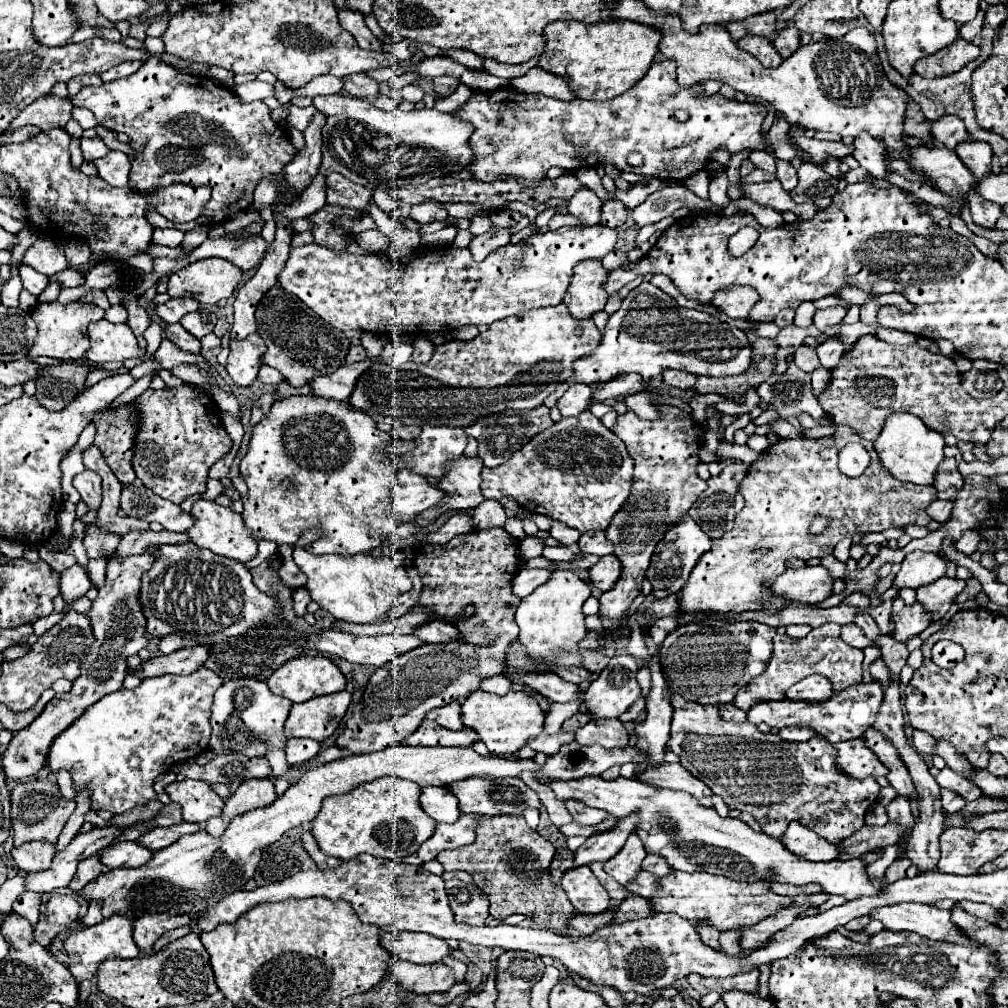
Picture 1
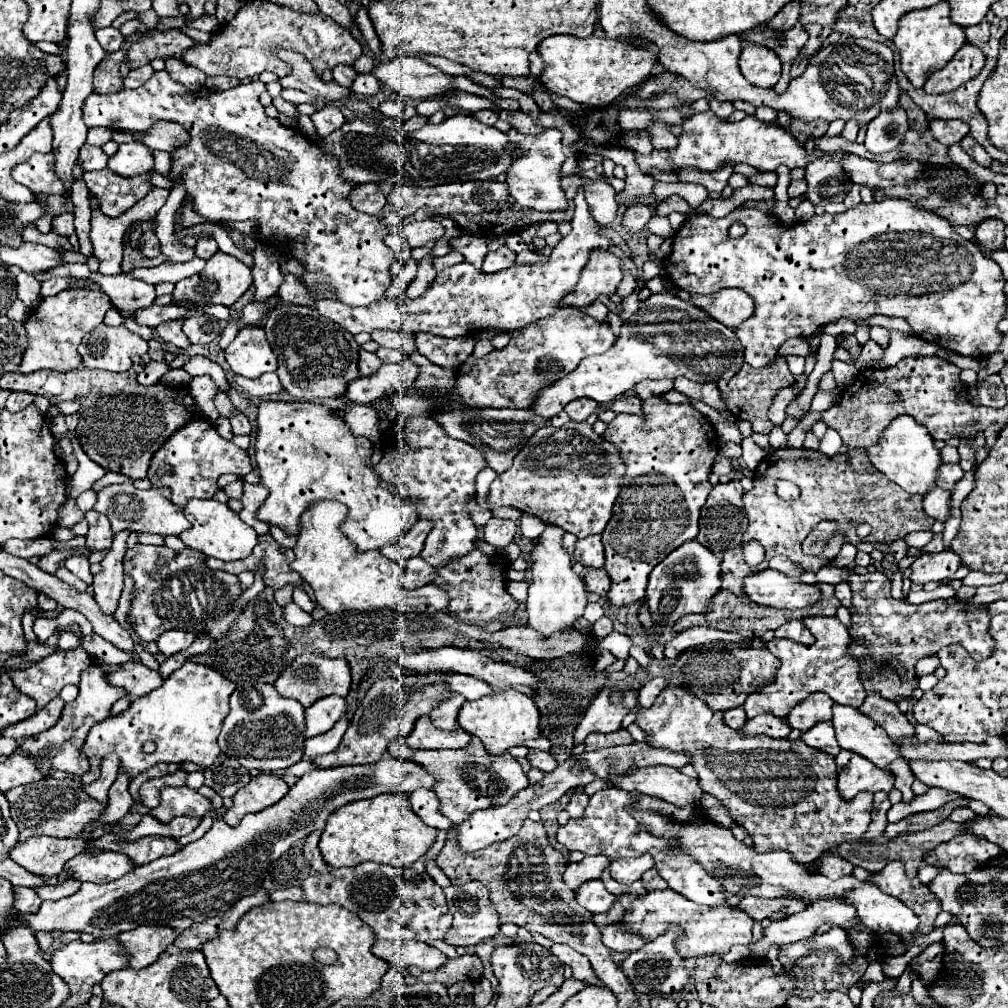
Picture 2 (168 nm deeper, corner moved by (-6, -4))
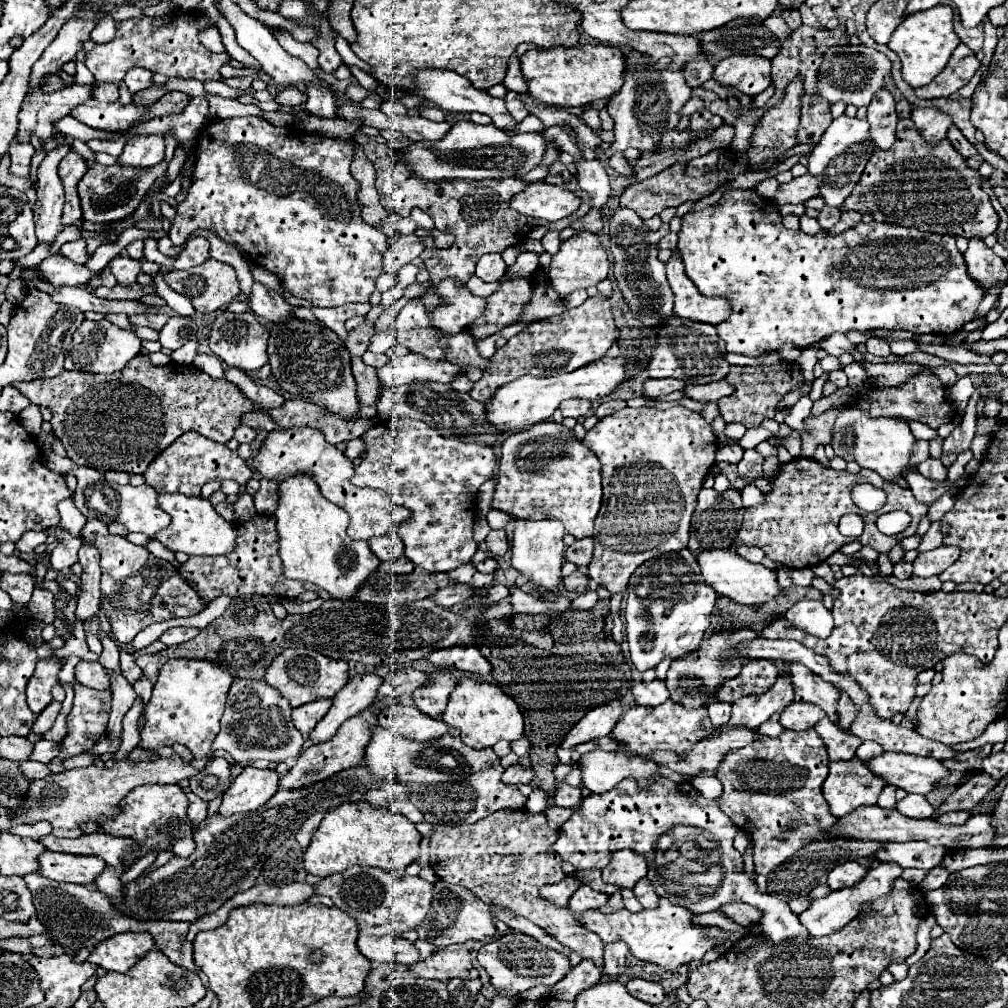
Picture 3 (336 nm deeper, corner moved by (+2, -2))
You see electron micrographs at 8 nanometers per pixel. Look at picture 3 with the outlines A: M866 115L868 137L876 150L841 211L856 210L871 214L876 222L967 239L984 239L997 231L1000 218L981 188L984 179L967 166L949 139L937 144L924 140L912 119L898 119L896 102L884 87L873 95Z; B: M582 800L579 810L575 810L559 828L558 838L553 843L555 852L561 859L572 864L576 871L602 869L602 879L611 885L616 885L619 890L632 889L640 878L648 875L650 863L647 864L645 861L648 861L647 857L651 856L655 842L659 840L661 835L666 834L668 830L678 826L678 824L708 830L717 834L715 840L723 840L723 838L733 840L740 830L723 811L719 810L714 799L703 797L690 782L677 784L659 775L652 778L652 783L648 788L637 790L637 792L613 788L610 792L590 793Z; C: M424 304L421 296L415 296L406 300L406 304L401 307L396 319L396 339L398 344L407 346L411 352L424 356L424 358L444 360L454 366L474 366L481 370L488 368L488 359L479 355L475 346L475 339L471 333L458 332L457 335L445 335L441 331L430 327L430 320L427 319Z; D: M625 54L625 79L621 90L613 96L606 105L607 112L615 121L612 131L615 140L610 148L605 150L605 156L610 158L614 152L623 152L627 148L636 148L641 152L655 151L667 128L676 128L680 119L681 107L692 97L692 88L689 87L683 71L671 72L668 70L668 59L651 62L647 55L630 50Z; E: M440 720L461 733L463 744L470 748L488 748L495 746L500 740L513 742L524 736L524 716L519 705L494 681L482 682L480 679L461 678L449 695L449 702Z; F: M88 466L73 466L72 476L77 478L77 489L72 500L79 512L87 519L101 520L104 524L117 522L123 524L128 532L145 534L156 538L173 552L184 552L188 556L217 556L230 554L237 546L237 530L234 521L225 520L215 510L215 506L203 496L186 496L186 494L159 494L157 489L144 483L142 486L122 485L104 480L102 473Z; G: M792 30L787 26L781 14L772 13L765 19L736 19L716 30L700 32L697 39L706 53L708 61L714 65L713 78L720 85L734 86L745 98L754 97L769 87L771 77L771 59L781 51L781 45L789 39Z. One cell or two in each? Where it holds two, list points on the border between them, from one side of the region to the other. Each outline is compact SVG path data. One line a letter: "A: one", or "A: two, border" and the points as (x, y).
A: two, border (898, 119), (892, 145), (886, 150), (876, 149)
B: two, border (646, 857), (637, 854), (628, 847), (624, 847), (616, 850), (602, 869)
C: one
D: one
E: one
F: two, border (159, 494), (157, 496), (158, 505), (170, 517), (170, 522), (154, 537)
G: two, border (770, 59), (755, 53), (732, 53), (714, 65)

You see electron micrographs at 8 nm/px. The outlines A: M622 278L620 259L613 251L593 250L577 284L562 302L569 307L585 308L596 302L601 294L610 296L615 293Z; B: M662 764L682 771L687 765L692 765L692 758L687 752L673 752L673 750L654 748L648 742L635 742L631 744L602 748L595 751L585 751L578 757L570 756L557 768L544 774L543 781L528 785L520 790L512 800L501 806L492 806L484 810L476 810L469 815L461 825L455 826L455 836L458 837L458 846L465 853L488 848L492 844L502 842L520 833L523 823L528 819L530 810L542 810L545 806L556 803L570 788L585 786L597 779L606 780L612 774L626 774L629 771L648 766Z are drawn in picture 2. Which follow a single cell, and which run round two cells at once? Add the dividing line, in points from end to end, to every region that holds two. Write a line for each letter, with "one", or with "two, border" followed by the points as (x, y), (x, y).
A: one
B: one

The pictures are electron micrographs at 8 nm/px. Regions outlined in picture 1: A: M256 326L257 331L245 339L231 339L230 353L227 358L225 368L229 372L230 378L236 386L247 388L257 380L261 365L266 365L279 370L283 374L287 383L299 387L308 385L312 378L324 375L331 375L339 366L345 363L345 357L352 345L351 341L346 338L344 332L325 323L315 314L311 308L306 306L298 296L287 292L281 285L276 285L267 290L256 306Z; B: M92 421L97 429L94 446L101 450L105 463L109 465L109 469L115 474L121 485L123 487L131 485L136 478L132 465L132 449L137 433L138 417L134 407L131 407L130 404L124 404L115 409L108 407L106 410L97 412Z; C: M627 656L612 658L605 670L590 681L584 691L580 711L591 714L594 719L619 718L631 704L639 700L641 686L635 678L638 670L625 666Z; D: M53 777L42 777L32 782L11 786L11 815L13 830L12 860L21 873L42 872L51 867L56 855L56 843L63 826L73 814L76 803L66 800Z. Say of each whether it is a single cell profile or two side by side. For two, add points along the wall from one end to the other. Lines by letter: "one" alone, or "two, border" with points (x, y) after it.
A: two, border (256, 332), (265, 346), (265, 350), (260, 358), (262, 364)
B: one
C: one
D: two, border (55, 844), (47, 841), (31, 840), (15, 847)

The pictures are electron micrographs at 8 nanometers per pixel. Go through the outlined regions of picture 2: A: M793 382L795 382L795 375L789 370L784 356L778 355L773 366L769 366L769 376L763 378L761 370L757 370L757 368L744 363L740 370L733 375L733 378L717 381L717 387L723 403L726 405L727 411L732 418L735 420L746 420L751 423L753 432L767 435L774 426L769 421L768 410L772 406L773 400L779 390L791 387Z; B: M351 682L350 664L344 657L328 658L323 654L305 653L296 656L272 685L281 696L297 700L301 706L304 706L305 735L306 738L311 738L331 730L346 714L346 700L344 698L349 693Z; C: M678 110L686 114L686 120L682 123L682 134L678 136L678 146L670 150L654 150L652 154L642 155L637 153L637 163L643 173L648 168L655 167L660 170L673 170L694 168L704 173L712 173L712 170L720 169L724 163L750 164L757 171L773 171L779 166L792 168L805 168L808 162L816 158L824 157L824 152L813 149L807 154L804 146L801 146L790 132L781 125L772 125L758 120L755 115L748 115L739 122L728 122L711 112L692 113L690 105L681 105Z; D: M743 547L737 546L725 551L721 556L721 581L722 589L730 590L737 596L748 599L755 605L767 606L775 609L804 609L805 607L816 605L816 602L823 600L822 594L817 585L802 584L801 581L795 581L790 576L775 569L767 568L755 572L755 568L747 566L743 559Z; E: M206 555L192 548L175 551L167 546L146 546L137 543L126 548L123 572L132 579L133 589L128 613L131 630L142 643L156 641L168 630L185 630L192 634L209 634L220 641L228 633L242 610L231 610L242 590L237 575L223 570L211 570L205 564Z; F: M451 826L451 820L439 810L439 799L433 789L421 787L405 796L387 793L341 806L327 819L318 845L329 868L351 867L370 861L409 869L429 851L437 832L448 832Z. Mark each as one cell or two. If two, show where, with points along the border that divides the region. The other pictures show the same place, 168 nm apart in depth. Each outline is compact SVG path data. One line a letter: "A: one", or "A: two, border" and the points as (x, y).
A: one
B: two, border (343, 698), (335, 694), (325, 695), (305, 709)
C: one
D: two, border (755, 573), (751, 573), (742, 581), (742, 592), (748, 598)
E: one
F: two, border (405, 796), (412, 811), (426, 825), (438, 830)

